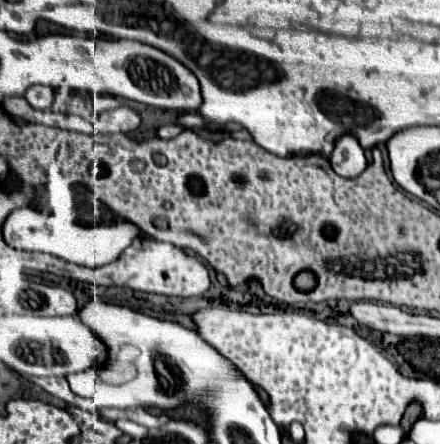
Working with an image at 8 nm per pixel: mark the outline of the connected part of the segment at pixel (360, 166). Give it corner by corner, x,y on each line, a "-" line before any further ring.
350,134
338,138
336,148
330,157
333,170
342,178
356,178
364,172
366,168
366,158
364,150
358,144
358,140

